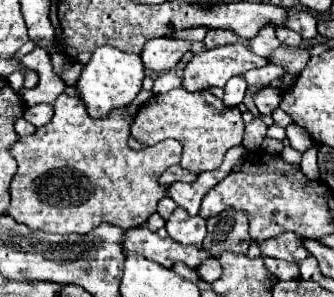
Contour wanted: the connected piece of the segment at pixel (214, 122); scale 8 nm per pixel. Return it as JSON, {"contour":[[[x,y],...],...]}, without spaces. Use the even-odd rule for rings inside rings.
{"contour":[[[173,88],[149,98],[131,124],[131,136],[143,146],[153,146],[165,138],[175,138],[183,146],[181,166],[193,172],[205,172],[221,166],[225,152],[243,140],[243,118],[239,108],[225,108],[211,92],[187,92]]]}

